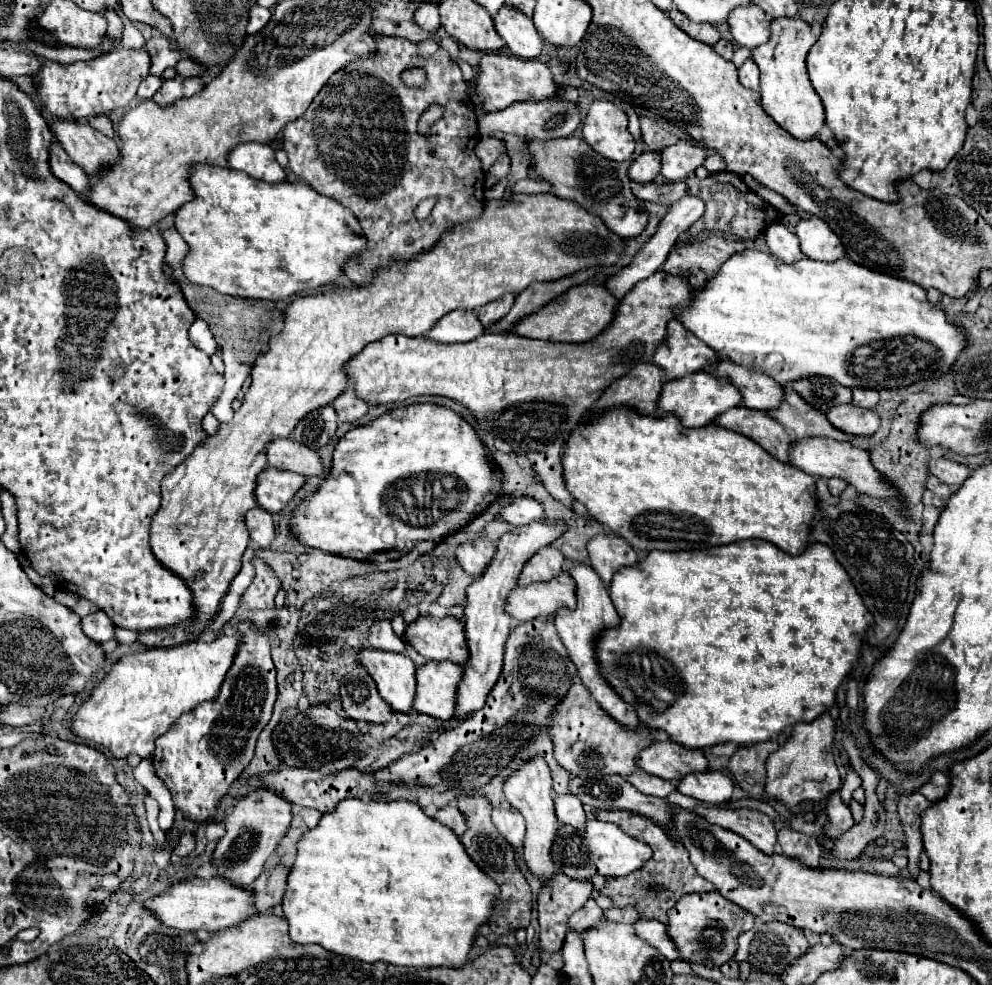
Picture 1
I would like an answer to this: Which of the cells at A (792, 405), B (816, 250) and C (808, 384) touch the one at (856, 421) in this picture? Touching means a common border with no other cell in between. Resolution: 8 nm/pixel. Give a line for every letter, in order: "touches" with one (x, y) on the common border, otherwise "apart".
A: touches (838, 428)
B: apart
C: touches (839, 404)

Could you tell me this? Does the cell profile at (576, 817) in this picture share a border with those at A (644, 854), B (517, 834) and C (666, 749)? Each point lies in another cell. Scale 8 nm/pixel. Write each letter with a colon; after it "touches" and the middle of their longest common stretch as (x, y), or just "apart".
A: touches (574, 826)
B: apart
C: apart

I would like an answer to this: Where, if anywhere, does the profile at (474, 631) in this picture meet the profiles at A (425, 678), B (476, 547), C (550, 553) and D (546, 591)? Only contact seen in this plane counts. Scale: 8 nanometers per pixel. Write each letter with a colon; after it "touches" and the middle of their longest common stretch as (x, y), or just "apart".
A: touches (457, 692)
B: touches (490, 562)
C: touches (527, 562)
D: touches (506, 603)

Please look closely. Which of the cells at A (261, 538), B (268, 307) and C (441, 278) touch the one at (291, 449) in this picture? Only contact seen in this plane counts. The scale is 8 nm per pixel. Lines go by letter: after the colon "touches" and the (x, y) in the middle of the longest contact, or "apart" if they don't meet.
A: apart
B: apart
C: touches (270, 442)

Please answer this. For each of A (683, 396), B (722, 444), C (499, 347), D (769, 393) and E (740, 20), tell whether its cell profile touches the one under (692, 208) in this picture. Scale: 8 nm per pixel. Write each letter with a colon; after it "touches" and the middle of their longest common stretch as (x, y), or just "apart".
A: apart
B: apart
C: touches (638, 282)
D: apart
E: apart

